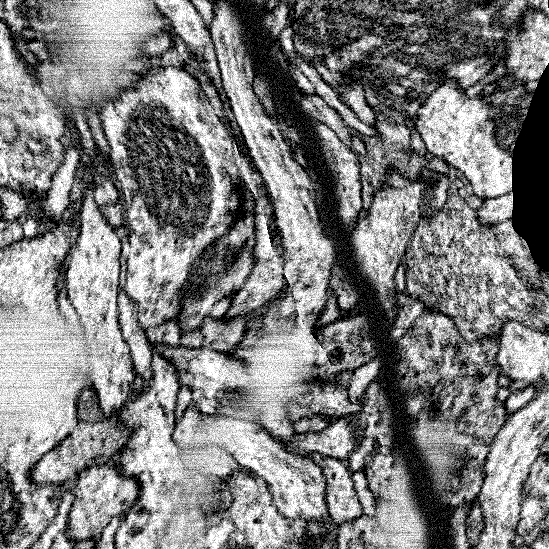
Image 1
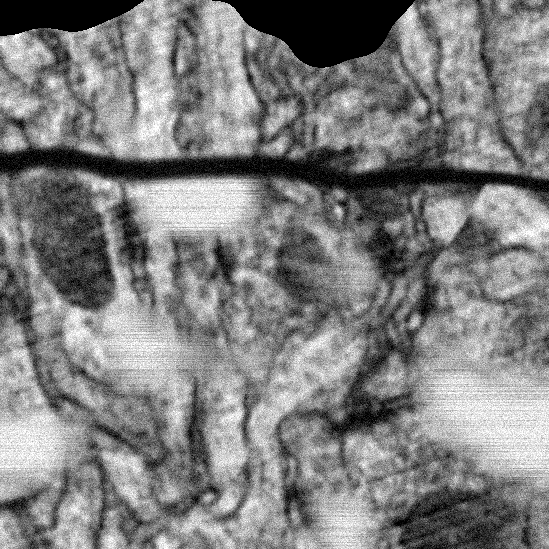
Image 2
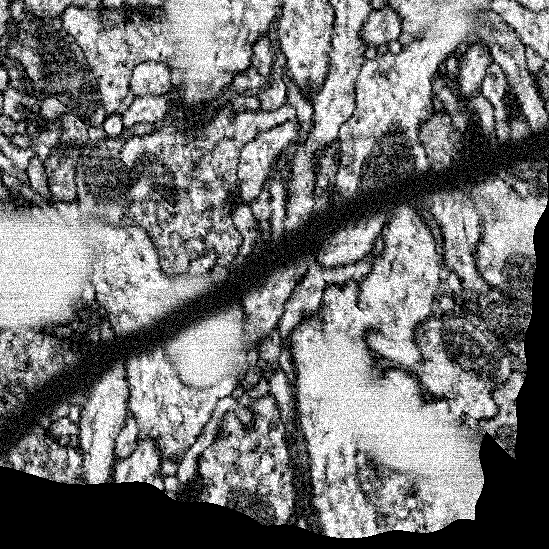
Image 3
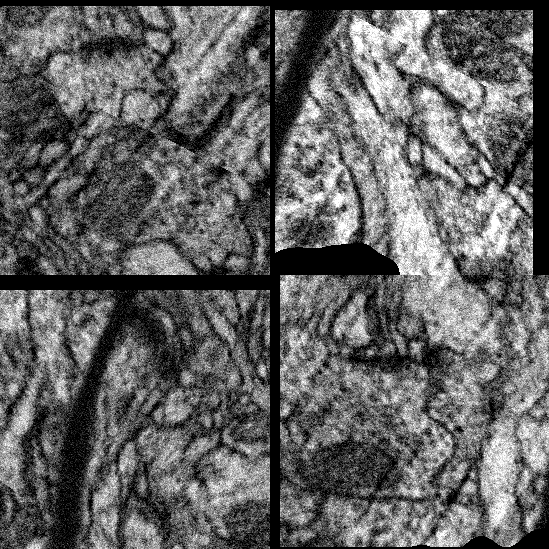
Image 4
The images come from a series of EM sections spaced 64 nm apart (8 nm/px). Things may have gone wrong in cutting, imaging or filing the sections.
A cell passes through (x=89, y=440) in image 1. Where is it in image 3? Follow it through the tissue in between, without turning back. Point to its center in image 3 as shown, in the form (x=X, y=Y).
(x=460, y=362)

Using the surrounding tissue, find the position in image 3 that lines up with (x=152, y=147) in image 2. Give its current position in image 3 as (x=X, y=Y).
(x=306, y=26)

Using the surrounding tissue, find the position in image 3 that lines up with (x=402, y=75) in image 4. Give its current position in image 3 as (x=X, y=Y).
(x=381, y=358)

